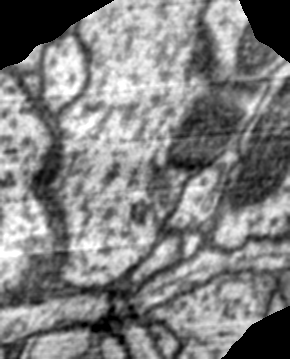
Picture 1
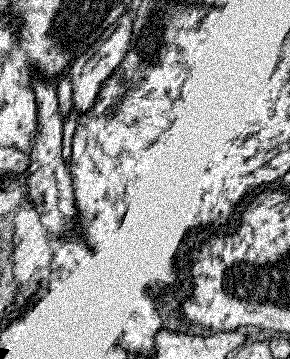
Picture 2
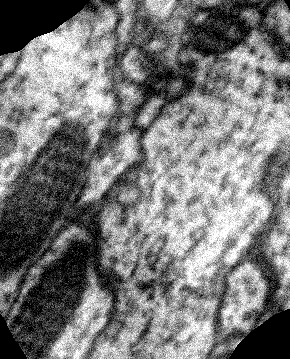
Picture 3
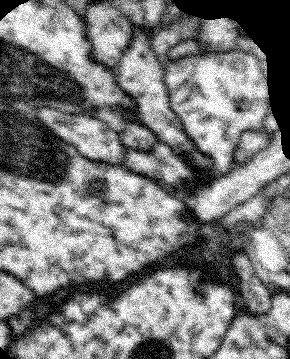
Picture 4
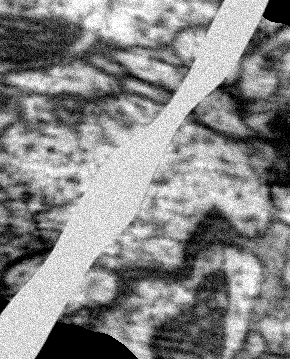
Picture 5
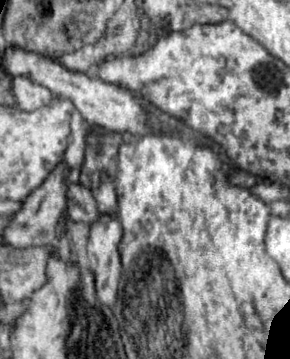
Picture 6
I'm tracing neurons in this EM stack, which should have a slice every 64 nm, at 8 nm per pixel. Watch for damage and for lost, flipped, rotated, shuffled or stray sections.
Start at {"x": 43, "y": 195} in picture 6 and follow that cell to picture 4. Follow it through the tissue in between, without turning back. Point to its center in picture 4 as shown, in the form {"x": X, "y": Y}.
{"x": 140, "y": 76}

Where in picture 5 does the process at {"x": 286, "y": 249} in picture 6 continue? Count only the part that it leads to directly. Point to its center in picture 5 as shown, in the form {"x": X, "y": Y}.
{"x": 93, "y": 286}

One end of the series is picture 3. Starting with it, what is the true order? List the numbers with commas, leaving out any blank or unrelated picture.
3, 5, 2, 1, 4, 6

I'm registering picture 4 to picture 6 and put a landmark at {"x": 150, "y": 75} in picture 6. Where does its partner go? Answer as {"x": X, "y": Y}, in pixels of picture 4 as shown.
{"x": 211, "y": 256}

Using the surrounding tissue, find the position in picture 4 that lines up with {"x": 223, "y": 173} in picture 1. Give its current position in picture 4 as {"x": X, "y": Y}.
{"x": 69, "y": 125}

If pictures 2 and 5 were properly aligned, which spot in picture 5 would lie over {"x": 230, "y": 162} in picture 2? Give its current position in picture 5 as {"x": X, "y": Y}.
{"x": 76, "y": 190}

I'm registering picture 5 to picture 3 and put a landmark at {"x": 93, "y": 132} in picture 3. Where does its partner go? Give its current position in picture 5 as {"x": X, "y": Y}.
{"x": 96, "y": 45}

